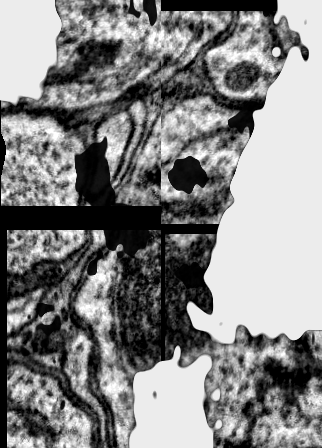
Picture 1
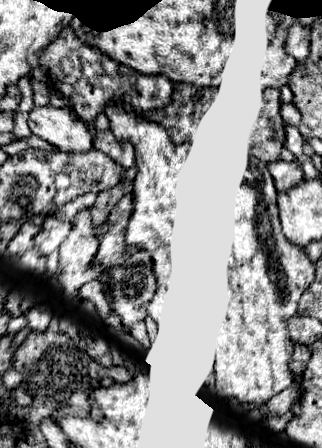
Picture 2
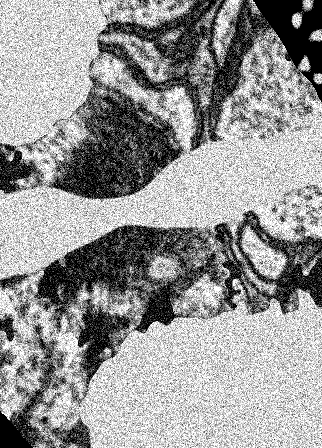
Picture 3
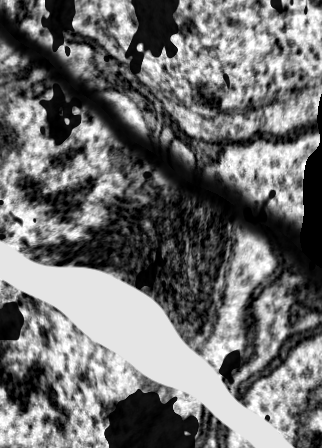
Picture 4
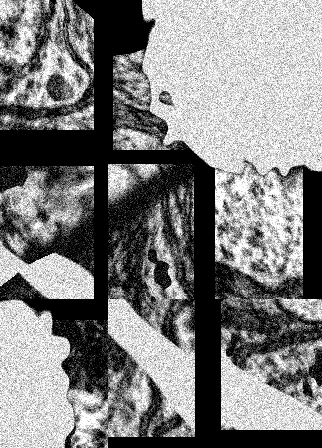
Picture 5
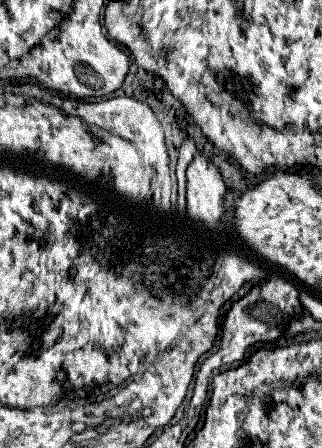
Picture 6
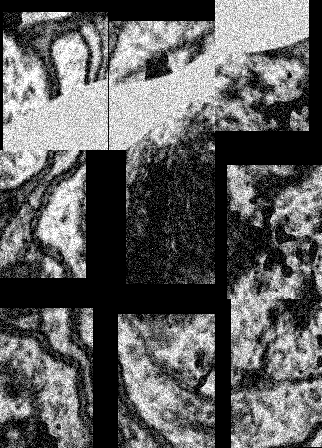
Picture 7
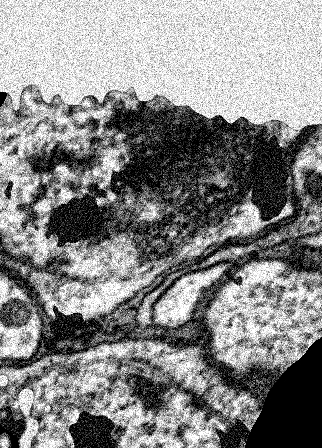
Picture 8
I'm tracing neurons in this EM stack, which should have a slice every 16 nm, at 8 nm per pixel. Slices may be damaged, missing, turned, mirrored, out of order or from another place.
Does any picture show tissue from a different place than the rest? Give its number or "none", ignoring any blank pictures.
2

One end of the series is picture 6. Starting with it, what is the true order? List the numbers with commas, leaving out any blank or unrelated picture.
6, 8, 5, 7, 1, 3, 4

